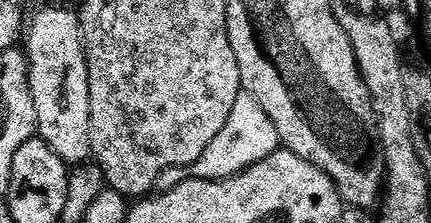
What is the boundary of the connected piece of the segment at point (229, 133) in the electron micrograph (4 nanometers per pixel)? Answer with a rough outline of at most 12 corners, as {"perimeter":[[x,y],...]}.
{"perimeter":[[253,96],[235,99],[225,126],[191,167],[222,181],[280,148]]}

